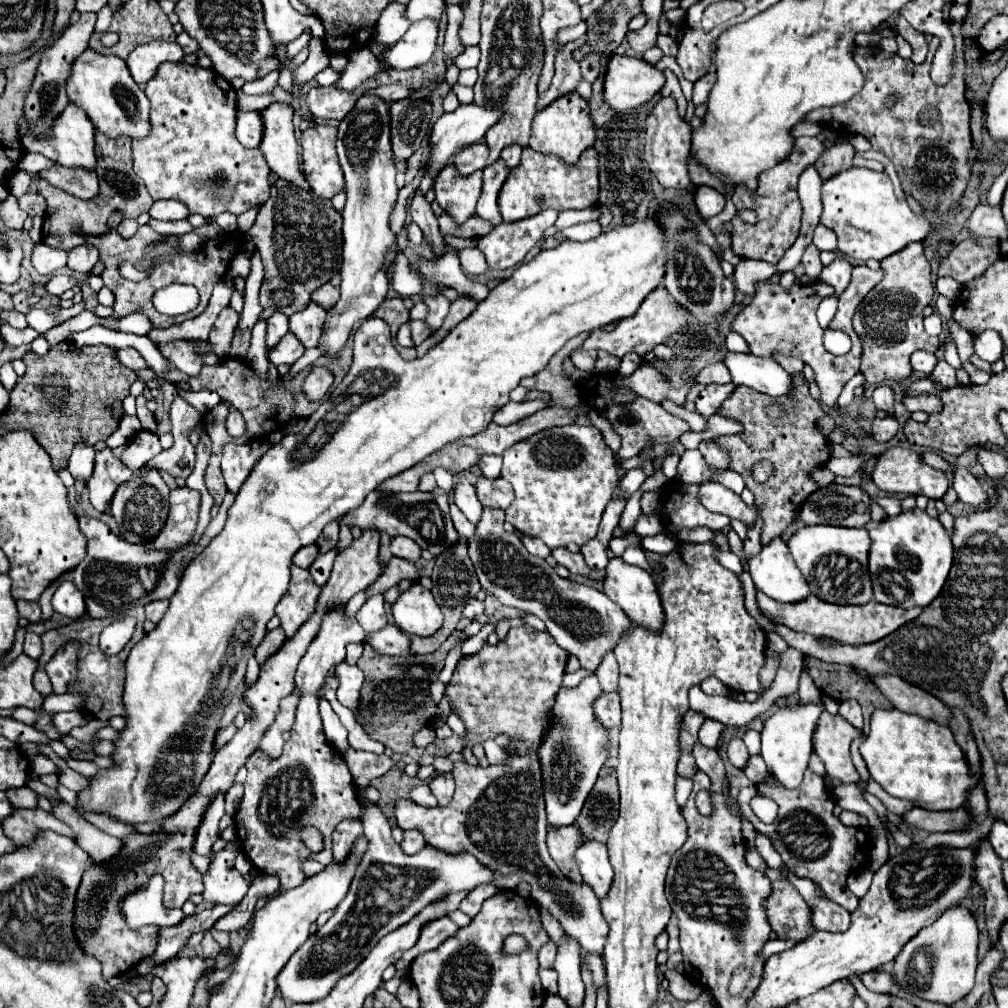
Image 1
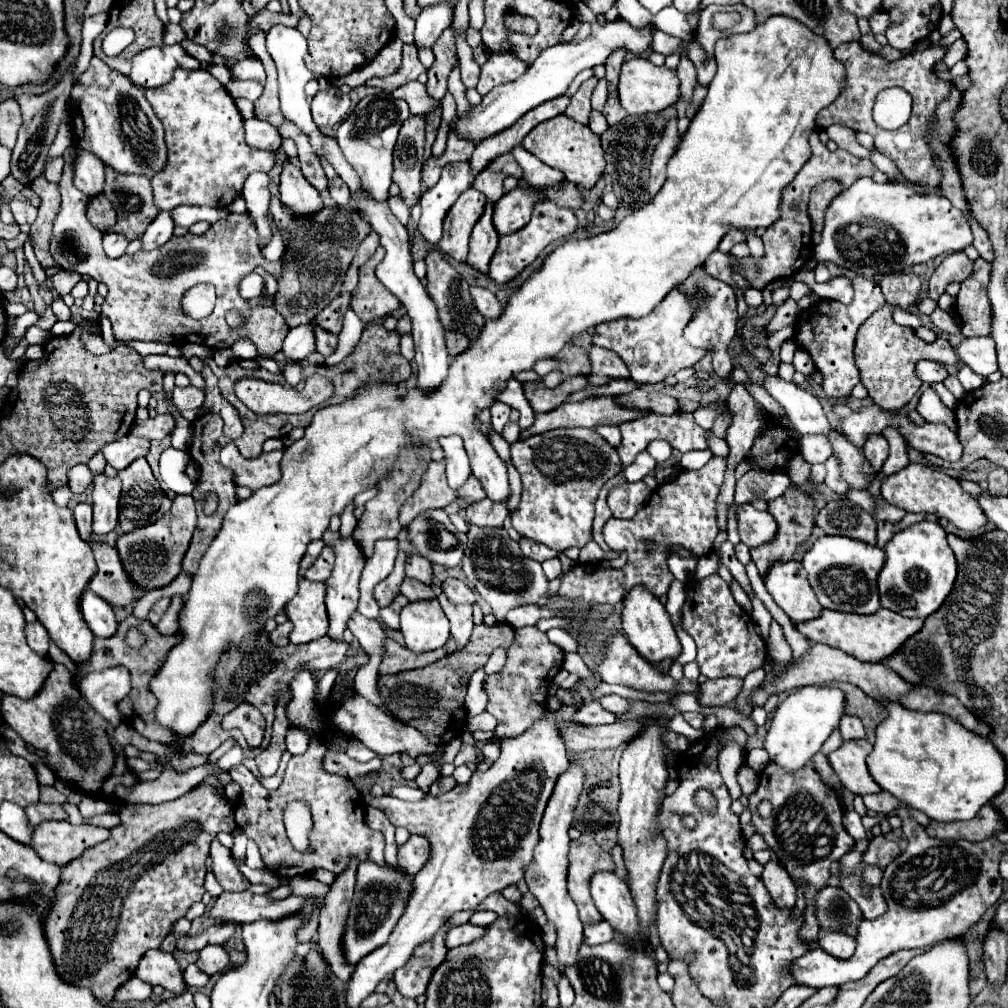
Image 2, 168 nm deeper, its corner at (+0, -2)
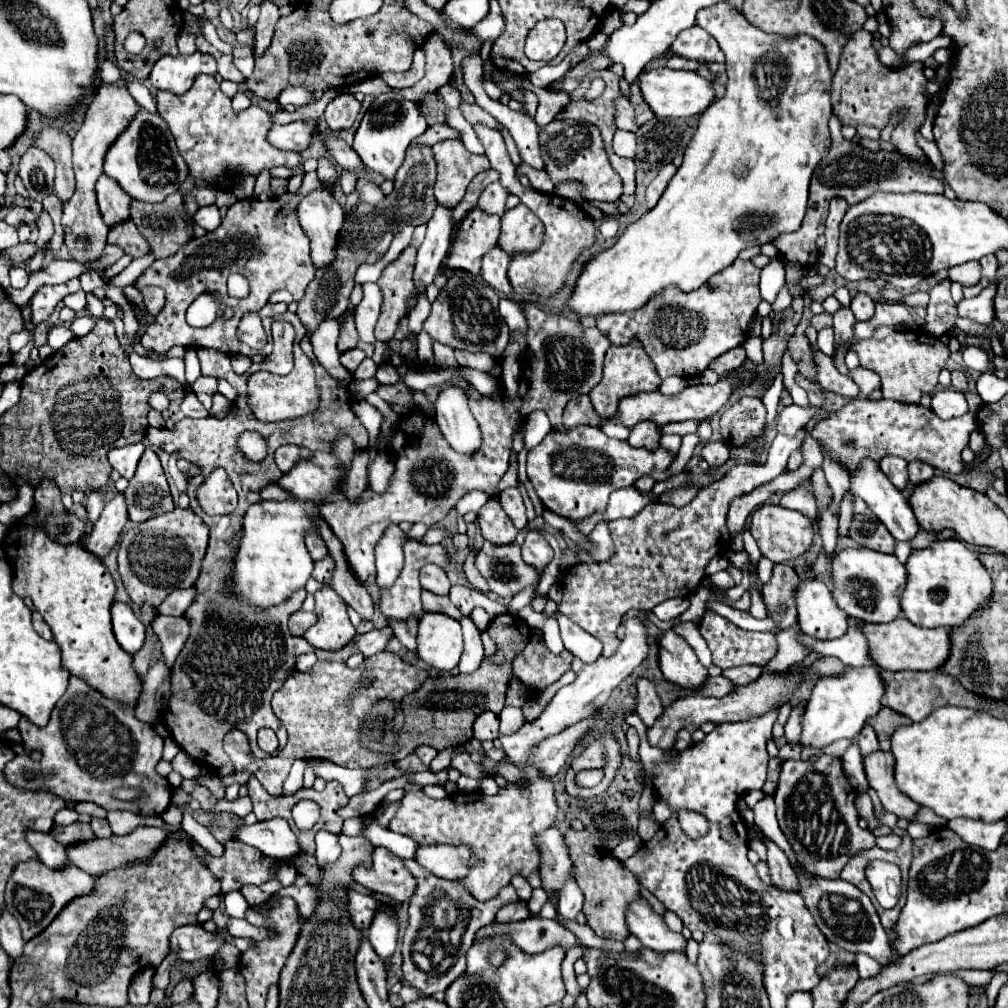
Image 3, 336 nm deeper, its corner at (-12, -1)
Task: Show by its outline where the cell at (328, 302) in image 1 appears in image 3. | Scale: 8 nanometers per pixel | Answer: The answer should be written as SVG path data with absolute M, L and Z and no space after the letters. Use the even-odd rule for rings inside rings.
M348 317L342 323L342 331L340 331L340 339L338 339L338 353L346 353L350 349L354 349L358 345L358 333L354 327L354 319Z

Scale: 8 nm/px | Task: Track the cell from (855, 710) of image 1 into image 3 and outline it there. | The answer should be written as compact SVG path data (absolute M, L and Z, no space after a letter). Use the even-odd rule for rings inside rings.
M866 725L862 729L862 733L856 737L856 743L860 745L864 757L870 755L870 753L874 753L874 751L878 751L878 739L876 739L876 733L874 733L874 729L870 725Z

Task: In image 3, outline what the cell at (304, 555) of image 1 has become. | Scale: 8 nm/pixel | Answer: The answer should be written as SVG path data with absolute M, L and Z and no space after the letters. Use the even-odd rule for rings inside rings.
M308 531L308 535L306 535L306 547L308 547L308 551L310 551L310 555L312 555L314 561L320 561L320 559L324 559L328 555L328 549L324 547L324 541L314 531Z

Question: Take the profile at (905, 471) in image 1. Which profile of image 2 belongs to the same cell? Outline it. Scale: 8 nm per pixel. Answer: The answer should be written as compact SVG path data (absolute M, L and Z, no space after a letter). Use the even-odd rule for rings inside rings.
M910 462L900 472L886 476L882 482L882 496L888 504L898 506L906 512L926 512L926 514L946 516L950 522L954 522L958 528L966 532L974 532L986 524L986 516L984 512L980 512L976 500L968 492L964 492L954 478L924 464Z

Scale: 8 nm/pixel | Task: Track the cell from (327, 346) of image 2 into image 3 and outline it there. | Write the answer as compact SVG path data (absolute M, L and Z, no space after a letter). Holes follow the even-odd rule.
M354 349L354 351L348 351L348 353L344 353L344 355L340 355L340 363L348 369L348 371L356 371L358 369L358 365L364 361L364 357L366 357L366 353L362 351L362 349Z

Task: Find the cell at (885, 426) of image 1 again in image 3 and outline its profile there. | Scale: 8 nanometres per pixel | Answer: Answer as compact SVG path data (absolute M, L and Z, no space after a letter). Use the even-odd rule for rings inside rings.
M888 457L880 461L882 473L892 481L898 491L904 491L908 485L908 461L900 457Z

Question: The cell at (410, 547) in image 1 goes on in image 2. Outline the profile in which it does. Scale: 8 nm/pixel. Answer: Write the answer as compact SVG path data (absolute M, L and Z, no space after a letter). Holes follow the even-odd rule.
M410 556L406 562L406 576L416 578L424 584L432 584L432 564L422 556Z

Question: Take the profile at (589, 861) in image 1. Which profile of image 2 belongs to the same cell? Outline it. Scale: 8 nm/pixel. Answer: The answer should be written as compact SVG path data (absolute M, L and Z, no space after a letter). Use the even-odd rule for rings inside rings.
M596 872L590 880L590 892L598 912L614 926L614 930L632 938L638 934L636 906L626 882L618 878L616 872Z

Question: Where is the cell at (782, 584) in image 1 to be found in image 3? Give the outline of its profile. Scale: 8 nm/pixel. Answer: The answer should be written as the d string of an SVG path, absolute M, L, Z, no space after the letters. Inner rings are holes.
M808 577L800 581L796 591L798 603L798 623L802 631L814 639L838 639L848 629L848 615L838 607L830 589L814 579Z

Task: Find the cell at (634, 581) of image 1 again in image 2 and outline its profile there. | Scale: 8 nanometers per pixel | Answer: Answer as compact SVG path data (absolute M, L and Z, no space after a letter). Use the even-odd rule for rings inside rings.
M640 584L630 588L630 592L626 592L626 596L622 600L622 628L624 628L630 644L648 662L656 662L656 660L664 660L664 658L676 660L682 650L676 630L672 626L670 614L666 612L664 604L652 592L648 592L648 588L642 588Z

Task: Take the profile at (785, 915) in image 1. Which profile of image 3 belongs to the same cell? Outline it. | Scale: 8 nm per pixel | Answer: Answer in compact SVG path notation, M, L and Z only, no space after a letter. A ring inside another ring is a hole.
M764 841L766 849L768 849L768 867L770 867L770 875L772 875L772 885L776 885L778 889L784 891L798 891L798 877L794 873L794 869L790 867L784 851L778 849L776 843L772 841Z

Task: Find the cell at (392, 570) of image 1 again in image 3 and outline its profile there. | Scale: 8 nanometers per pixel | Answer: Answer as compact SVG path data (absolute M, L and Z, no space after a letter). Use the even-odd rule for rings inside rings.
M422 591L422 607L424 611L430 611L430 613L444 613L456 621L462 619L462 613L460 609L448 599L448 597L440 597L440 595L432 595L428 591Z

